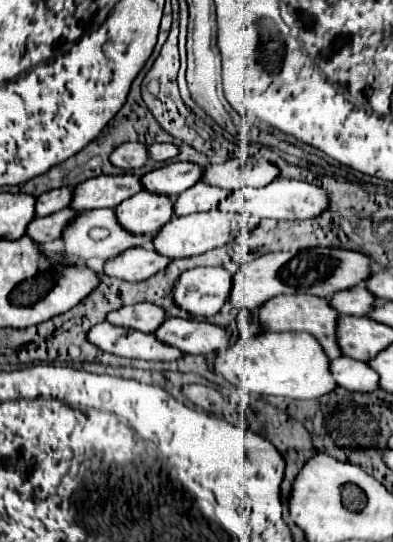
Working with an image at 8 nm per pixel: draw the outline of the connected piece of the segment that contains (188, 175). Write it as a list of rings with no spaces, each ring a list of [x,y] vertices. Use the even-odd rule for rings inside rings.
[[[175,161],[151,173],[145,173],[141,181],[143,181],[143,187],[151,193],[163,193],[163,195],[177,197],[185,189],[199,183],[201,175],[203,175],[203,167],[199,167],[197,163]]]

